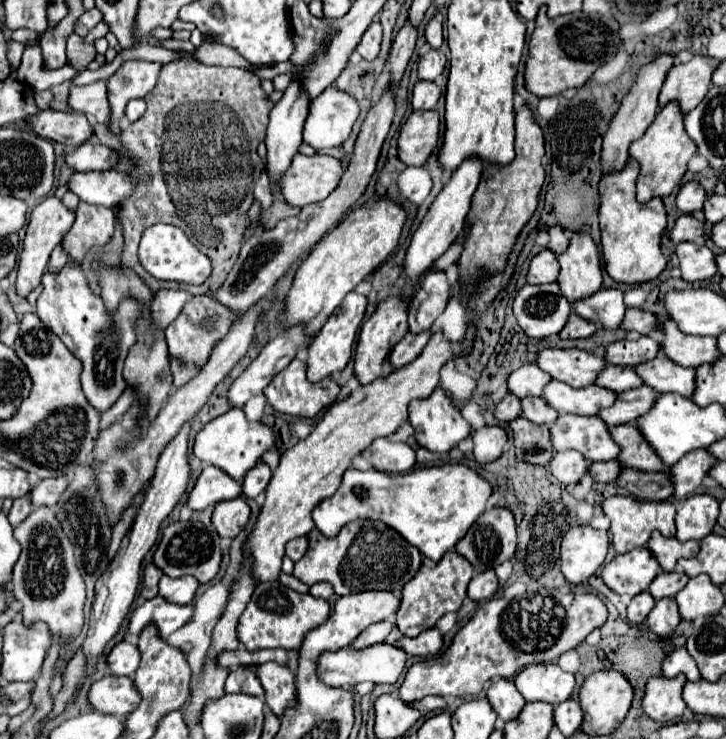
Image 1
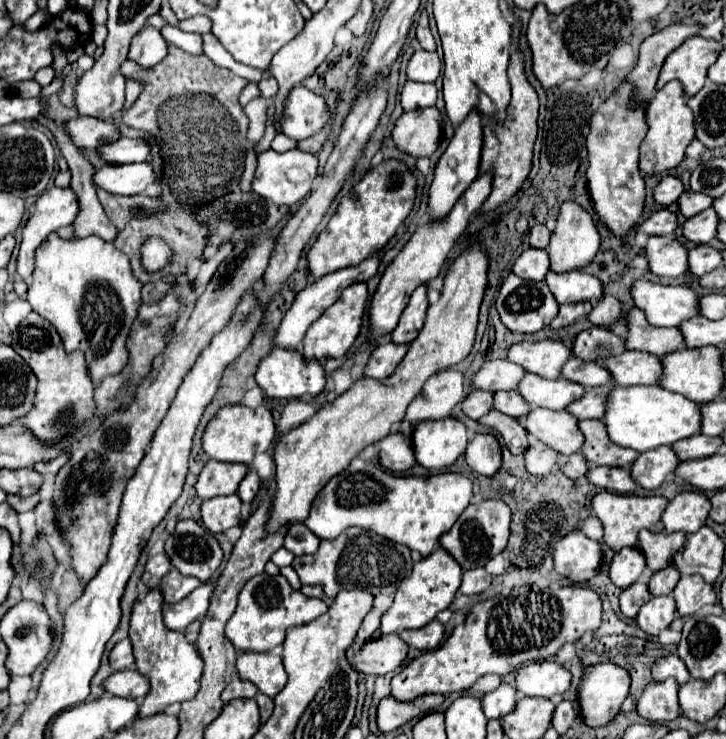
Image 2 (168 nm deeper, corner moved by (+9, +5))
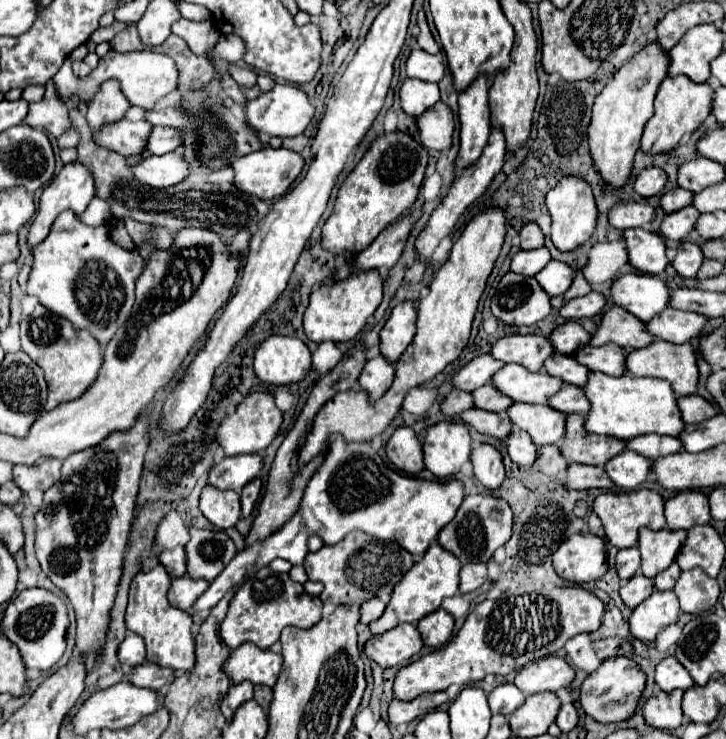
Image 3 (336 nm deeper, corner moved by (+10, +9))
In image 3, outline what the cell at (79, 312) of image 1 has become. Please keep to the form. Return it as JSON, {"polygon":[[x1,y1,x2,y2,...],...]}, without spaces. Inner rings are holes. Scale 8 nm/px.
{"polygon":[[62,212,54,220,48,238,34,250,26,292,36,296,50,312,72,322,78,332,88,330,104,348,130,316,134,282,142,274,142,268,142,256,116,246,108,238,106,226,92,228,78,222,74,212]]}

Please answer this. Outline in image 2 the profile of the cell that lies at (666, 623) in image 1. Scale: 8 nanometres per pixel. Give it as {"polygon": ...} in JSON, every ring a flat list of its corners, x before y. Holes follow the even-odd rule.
{"polygon":[[657,596,651,598,635,616,637,626,647,636,657,636,661,630,669,628,675,618,675,600,673,596]]}

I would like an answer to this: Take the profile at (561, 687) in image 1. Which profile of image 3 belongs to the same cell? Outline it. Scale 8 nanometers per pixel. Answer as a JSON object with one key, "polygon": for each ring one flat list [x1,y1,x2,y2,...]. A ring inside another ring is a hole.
{"polygon":[[558,656,534,660,532,664,528,664,526,668,522,668,518,672,518,676,514,678,514,684,526,696,538,694,538,692,556,692,558,688,566,688,574,680,574,670,570,664,568,666,564,666,564,664,568,664,568,662]]}

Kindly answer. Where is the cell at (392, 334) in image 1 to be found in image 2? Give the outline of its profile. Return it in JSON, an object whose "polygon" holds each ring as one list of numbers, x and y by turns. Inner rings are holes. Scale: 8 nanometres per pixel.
{"polygon":[[485,172,481,176,477,176,471,186,461,194,461,198,455,202,453,210,441,218,441,220,431,220,423,226,419,226,415,230,415,234,411,236,411,240,403,246,403,250,395,256,395,260,387,266,381,282,379,282,379,288,373,296,373,302,371,302,371,332,369,332,369,340,373,342,379,342,385,334,393,332,393,328,397,326,399,322,399,316,401,312,405,310,409,298,411,298,411,292,421,286,421,284,427,284,429,280,437,278,451,246,455,244,455,240,461,236,461,232,465,230,467,222,469,222,469,216,475,214,481,204,487,200,487,196,491,194,491,180,493,180,493,174,491,172]]}

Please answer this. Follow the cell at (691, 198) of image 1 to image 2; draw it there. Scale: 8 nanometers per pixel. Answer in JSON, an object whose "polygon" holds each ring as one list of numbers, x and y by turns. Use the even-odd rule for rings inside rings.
{"polygon":[[663,176,661,182,653,188,653,198,661,206,673,204,683,194,683,184,675,176]]}

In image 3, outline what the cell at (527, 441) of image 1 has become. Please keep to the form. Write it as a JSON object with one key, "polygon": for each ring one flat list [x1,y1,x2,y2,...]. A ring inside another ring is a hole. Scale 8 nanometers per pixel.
{"polygon":[[470,408,468,412,462,412,460,418,462,418,464,424,470,424,480,434,488,434,488,436,494,436,498,440,506,440,510,436,510,432,512,432,510,422,502,420,500,414,496,414,496,412]]}

